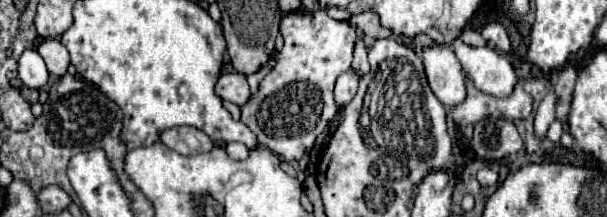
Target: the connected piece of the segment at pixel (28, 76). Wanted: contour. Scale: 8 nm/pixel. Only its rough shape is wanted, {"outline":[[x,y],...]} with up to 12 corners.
{"outline":[[24,50],[18,76],[28,88],[42,88],[48,70],[36,50]]}

